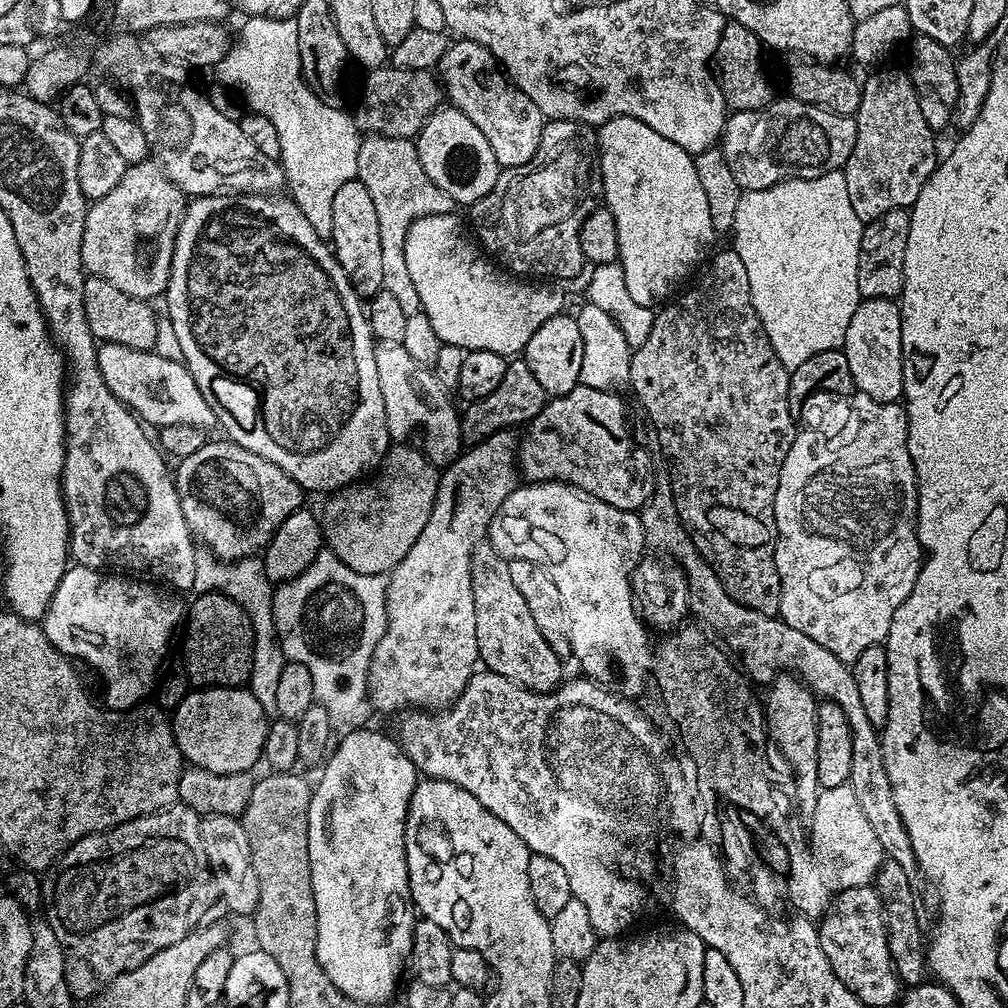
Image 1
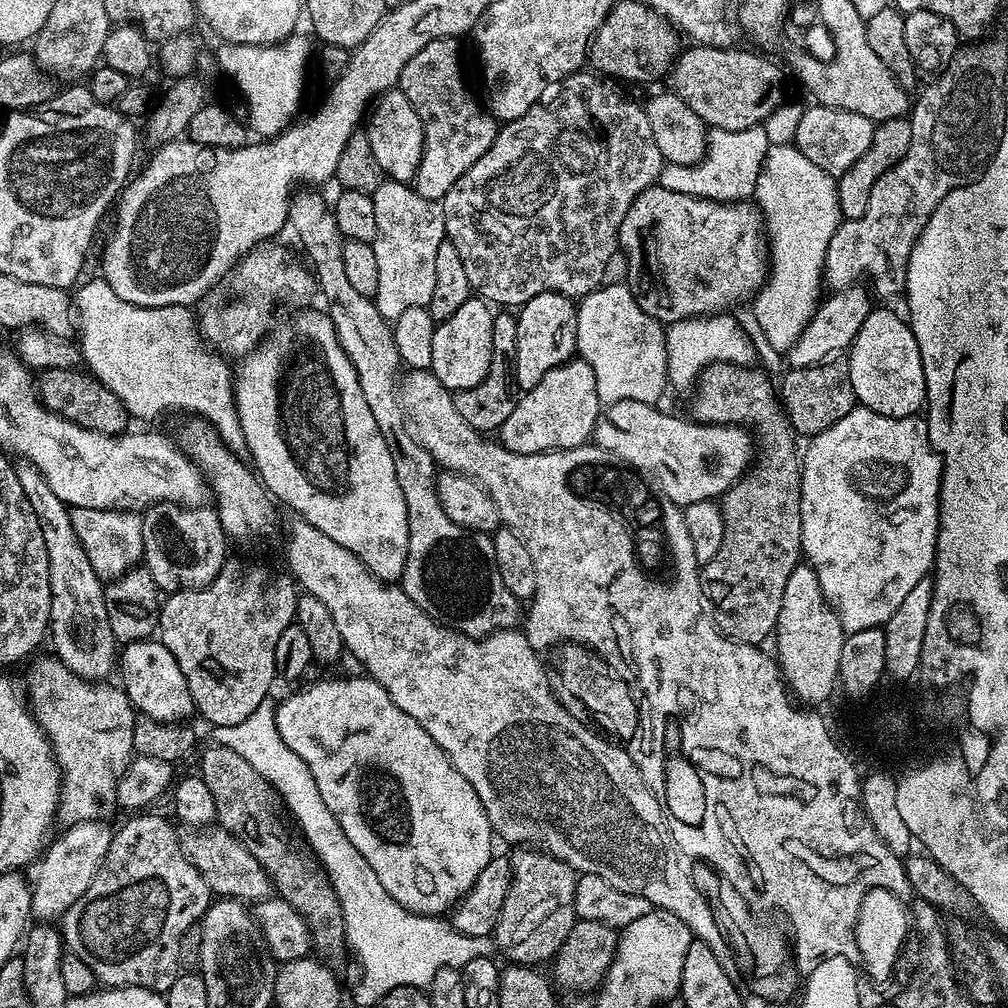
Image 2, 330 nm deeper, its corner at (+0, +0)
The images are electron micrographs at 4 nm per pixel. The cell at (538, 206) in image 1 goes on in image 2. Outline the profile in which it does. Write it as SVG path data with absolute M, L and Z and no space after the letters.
M588 70L565 76L555 89L556 97L549 104L537 103L536 107L522 114L522 118L507 121L497 131L490 150L486 150L486 154L482 154L482 158L478 158L478 162L474 162L474 166L470 166L470 170L466 170L466 174L462 174L462 178L458 178L458 182L454 182L454 186L450 186L450 190L444 195L444 230L454 250L458 250L462 266L466 266L466 278L470 278L470 286L477 297L493 305L500 304L496 306L519 306L543 292L561 292L569 298L583 298L601 287L606 262L618 251L620 227L622 218L626 218L626 210L630 210L634 198L638 198L642 190L653 187L659 181L660 172L666 165L664 156L654 142L654 130L650 130L650 118L646 118L643 107L619 96L603 82L605 83L599 75Z

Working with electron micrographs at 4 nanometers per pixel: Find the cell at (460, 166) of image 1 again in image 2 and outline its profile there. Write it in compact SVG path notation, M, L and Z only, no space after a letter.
M399 87L375 97L366 116L366 135L374 162L378 162L385 177L401 182L415 181L420 159L424 156L424 131L414 106L410 106L410 98L406 98Z

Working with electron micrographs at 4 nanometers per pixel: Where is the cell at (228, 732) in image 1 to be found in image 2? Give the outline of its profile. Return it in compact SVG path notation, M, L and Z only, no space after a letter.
M159 639L135 640L133 644L123 645L118 656L118 676L119 672L119 683L140 716L174 724L187 721L187 716L193 715L190 686L186 686L186 678L182 678L182 670L178 670L174 654L170 654L170 650L166 650Z

